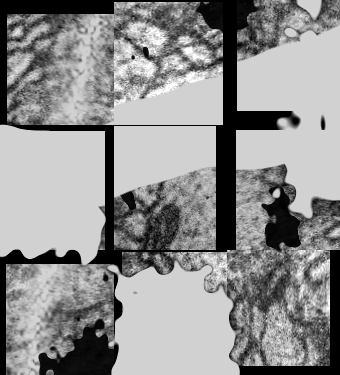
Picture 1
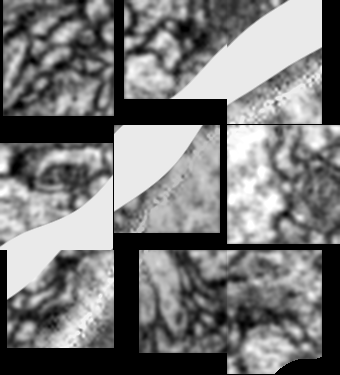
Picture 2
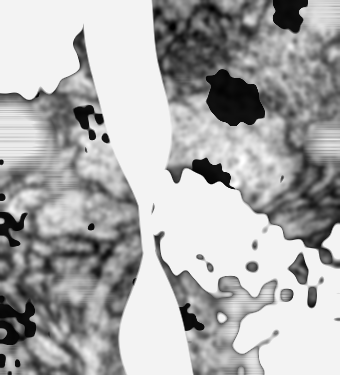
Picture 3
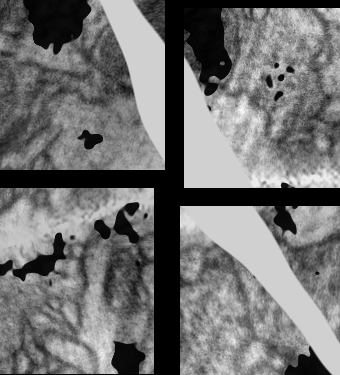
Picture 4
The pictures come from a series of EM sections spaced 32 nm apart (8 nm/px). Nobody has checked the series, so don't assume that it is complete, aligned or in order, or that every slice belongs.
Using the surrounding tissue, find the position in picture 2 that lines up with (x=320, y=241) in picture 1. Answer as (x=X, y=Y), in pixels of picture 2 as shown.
(x=305, y=269)

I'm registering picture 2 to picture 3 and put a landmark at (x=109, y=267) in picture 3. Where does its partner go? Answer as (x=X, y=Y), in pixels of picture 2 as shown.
(x=79, y=151)

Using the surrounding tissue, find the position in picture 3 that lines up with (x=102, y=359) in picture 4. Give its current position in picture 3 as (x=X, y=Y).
(x=87, y=365)

